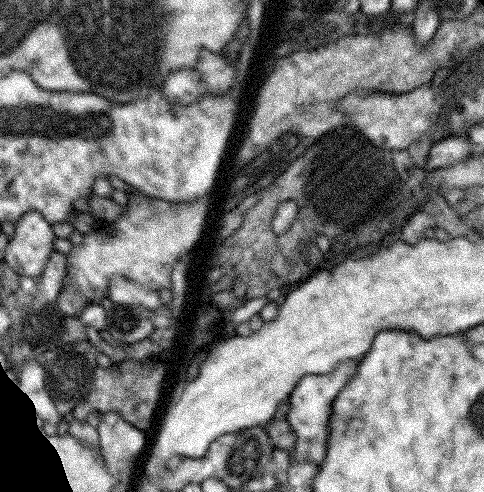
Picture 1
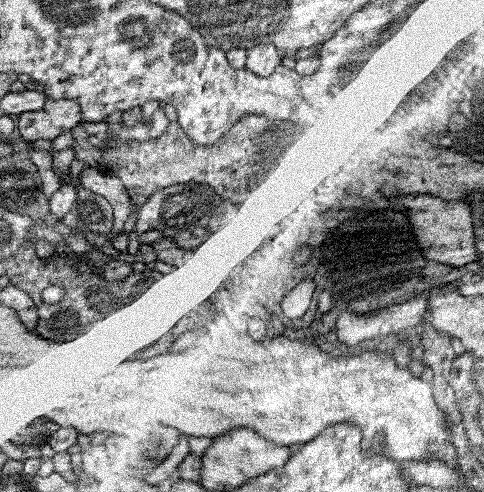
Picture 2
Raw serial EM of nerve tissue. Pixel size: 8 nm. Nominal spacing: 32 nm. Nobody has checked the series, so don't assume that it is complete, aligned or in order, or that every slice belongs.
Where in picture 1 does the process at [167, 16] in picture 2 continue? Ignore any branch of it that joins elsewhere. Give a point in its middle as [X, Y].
[0, 147]

